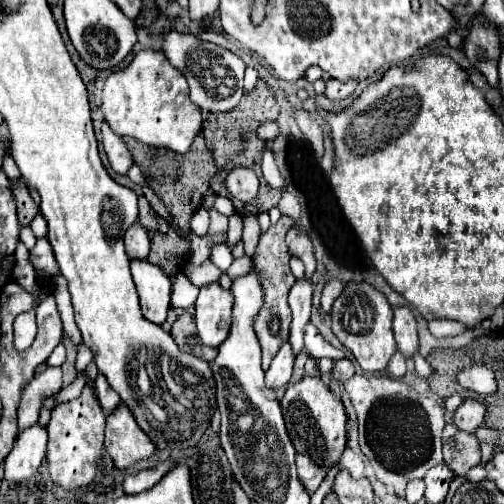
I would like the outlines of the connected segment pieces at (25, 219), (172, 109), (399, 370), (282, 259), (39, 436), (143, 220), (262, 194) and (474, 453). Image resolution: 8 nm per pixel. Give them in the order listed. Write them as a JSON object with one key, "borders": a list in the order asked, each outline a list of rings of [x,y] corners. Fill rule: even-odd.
{"borders":[[[[11,181],[11,193],[15,193],[15,203],[17,203],[17,215],[21,225],[29,225],[31,219],[39,213],[39,207],[33,203],[29,189],[21,185],[21,181]]],[[[139,51],[133,61],[117,73],[111,73],[101,93],[105,121],[119,137],[135,137],[151,147],[165,147],[175,153],[187,153],[197,137],[203,117],[189,99],[185,77],[175,69],[161,51]]],[[[397,351],[393,357],[391,357],[391,361],[389,361],[389,365],[387,365],[387,373],[391,375],[391,377],[405,377],[405,357]]],[[[281,217],[279,223],[271,225],[267,233],[261,235],[261,241],[259,241],[259,249],[257,249],[257,255],[255,255],[255,265],[263,271],[263,287],[265,287],[265,303],[255,319],[255,333],[259,337],[259,343],[261,343],[261,349],[263,349],[263,371],[269,369],[269,363],[271,359],[275,357],[275,353],[283,347],[283,341],[289,339],[289,325],[291,325],[291,307],[287,303],[287,297],[289,297],[289,289],[291,285],[295,285],[295,275],[291,273],[291,267],[289,267],[289,251],[287,251],[287,243],[285,243],[285,235],[287,231],[295,227],[295,221],[291,217]]],[[[33,425],[19,433],[11,453],[5,457],[5,479],[7,481],[25,481],[29,479],[45,459],[47,431],[39,425]]],[[[145,195],[139,197],[139,223],[147,229],[147,231],[165,231],[167,225],[161,223],[159,215],[151,209],[151,203],[147,201]]],[[[261,177],[261,189],[259,189],[259,197],[253,203],[253,213],[263,213],[263,211],[269,211],[269,209],[277,207],[281,197],[283,197],[283,189],[269,187],[265,183],[265,179]]],[[[447,423],[443,429],[443,457],[445,465],[455,475],[463,477],[469,469],[477,467],[481,461],[477,437],[471,433],[461,433],[451,423]]]]}

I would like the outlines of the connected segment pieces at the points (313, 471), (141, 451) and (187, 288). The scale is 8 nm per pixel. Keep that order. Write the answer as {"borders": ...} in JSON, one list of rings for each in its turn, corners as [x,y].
{"borders":[[[[297,455],[297,475],[299,481],[303,483],[303,487],[307,489],[307,493],[315,493],[317,487],[321,485],[321,481],[325,479],[325,469],[317,467],[309,457],[305,455]]],[[[119,405],[111,415],[107,415],[105,449],[111,455],[115,467],[121,471],[141,459],[149,459],[157,451],[151,439],[135,423],[135,417],[127,405]]],[[[179,271],[177,275],[171,275],[171,283],[173,283],[173,295],[171,295],[171,305],[175,309],[189,309],[199,293],[199,287],[195,287],[191,281],[185,279],[183,271]]]]}

